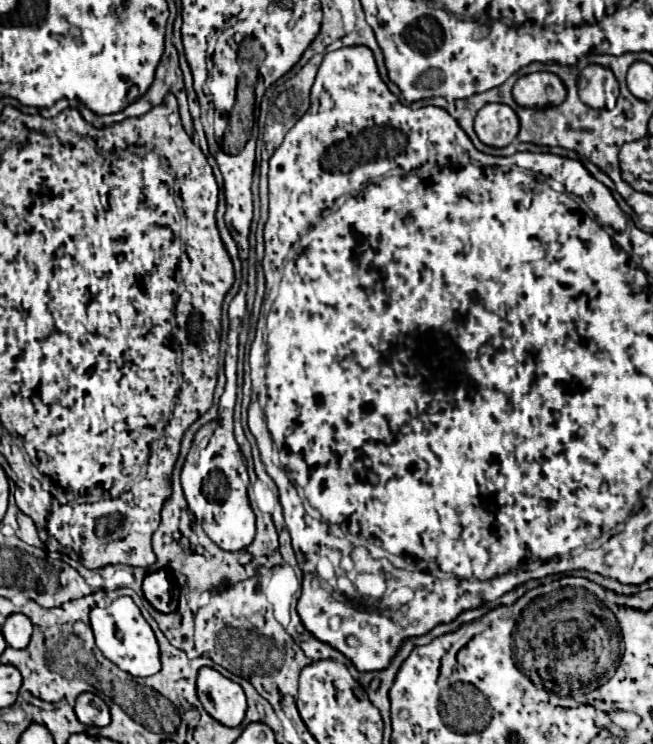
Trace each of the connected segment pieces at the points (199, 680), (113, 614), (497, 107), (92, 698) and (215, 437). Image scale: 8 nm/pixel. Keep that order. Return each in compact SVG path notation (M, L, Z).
M202 667L196 677L196 689L202 707L216 721L226 727L242 723L246 713L246 695L236 681L220 675L212 667Z
M116 597L108 607L94 607L90 611L90 625L98 649L122 671L134 677L148 677L160 671L160 653L154 631L130 597Z
M488 103L478 111L474 119L474 131L484 145L506 147L516 141L520 131L518 115L508 105Z
M82 693L76 699L74 707L78 719L84 725L94 725L94 727L106 727L110 723L110 709L108 705L94 693Z
M228 337L228 353L226 353L226 389L220 397L218 417L210 421L208 425L200 427L196 433L196 443L192 441L192 447L188 451L186 463L182 467L180 479L184 497L188 501L190 511L196 517L196 523L202 525L206 535L222 549L226 551L240 551L248 547L254 539L256 527L254 527L254 511L248 503L246 487L248 487L248 473L244 465L242 451L234 439L232 429L232 415L234 415L234 403L236 403L236 355L238 355L238 337Z

